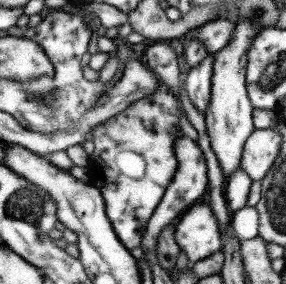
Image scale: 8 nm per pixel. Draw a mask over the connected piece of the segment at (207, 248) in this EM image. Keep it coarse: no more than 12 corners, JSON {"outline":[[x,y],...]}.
{"outline":[[206,199],[174,225],[190,263],[221,251],[218,220]]}

